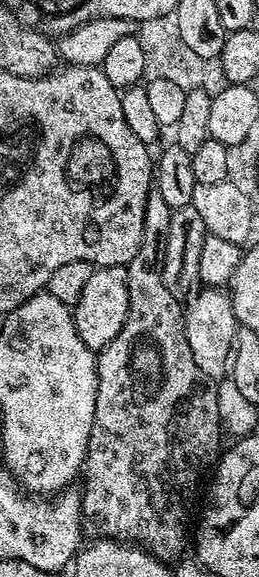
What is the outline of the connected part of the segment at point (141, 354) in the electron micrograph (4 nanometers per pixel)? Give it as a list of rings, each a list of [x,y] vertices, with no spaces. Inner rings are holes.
[[[151,190],[148,193],[148,201],[144,205],[144,233],[142,234],[142,244],[136,253],[136,257],[132,257],[132,261],[128,265],[130,276],[128,277],[128,301],[130,308],[128,309],[128,317],[124,321],[124,325],[120,329],[120,333],[116,333],[116,337],[102,351],[97,352],[98,360],[98,388],[96,389],[96,413],[94,414],[94,428],[90,434],[88,441],[88,449],[86,450],[86,461],[84,464],[84,479],[86,475],[86,489],[81,492],[82,497],[82,530],[90,537],[125,537],[127,540],[133,541],[135,544],[141,545],[155,555],[160,560],[171,561],[177,560],[185,547],[188,547],[188,539],[186,543],[186,530],[191,530],[192,519],[190,523],[190,502],[198,495],[198,478],[201,477],[202,471],[209,472],[211,468],[217,464],[220,458],[220,452],[223,450],[224,432],[222,430],[222,422],[220,421],[220,409],[218,408],[218,389],[215,380],[210,379],[201,372],[200,366],[196,365],[196,360],[192,355],[192,349],[189,348],[188,337],[185,331],[184,303],[174,296],[172,288],[166,284],[166,258],[168,252],[168,228],[172,222],[172,213],[174,208],[168,205],[168,201],[164,201],[164,197],[160,197],[160,193]]]

